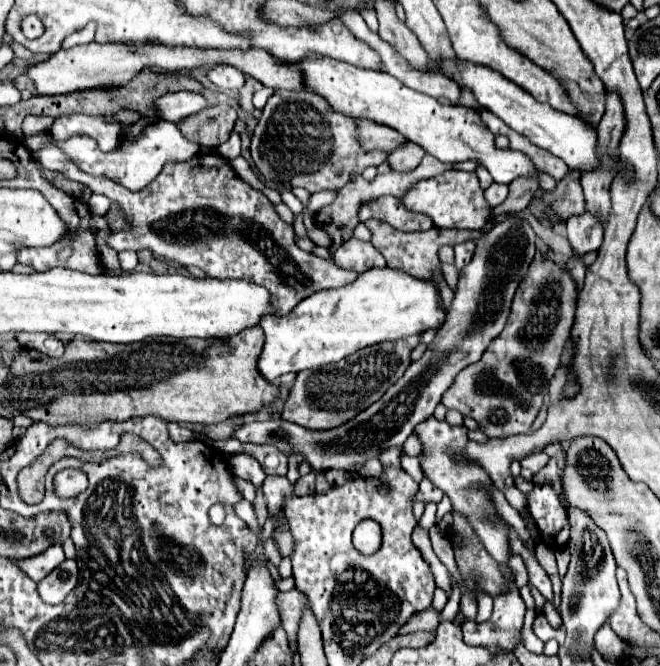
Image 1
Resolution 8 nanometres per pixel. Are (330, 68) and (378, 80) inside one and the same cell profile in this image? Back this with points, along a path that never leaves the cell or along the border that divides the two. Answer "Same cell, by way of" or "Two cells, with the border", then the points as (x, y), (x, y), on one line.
Same cell, by way of (351, 90)

